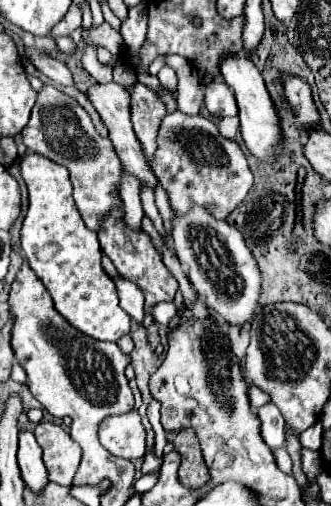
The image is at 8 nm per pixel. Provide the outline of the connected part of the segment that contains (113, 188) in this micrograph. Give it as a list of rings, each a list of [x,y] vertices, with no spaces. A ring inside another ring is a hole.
[[[45,86],[39,92],[35,108],[31,112],[31,120],[27,128],[23,128],[23,144],[61,166],[65,166],[71,174],[73,182],[73,198],[85,224],[99,232],[101,220],[111,210],[121,210],[121,162],[115,154],[115,146],[109,136],[101,136],[89,114],[67,94],[59,92],[53,86]]]

